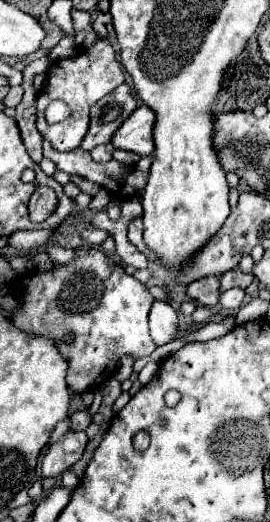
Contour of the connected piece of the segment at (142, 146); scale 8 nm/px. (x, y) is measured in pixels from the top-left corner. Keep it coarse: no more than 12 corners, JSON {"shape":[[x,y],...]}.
{"shape":[[138,106],[112,138],[120,150],[152,156],[154,114]]}

